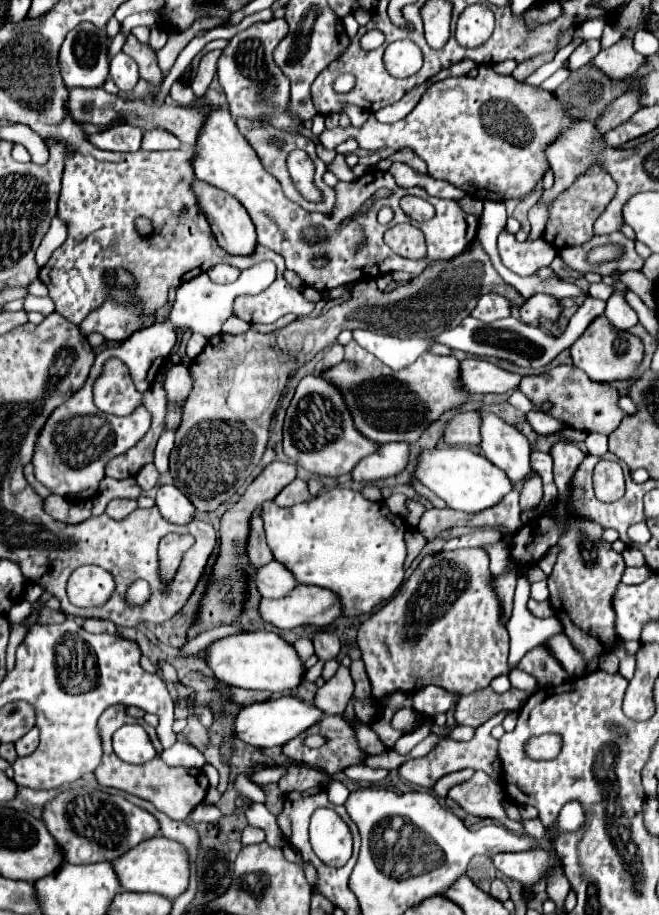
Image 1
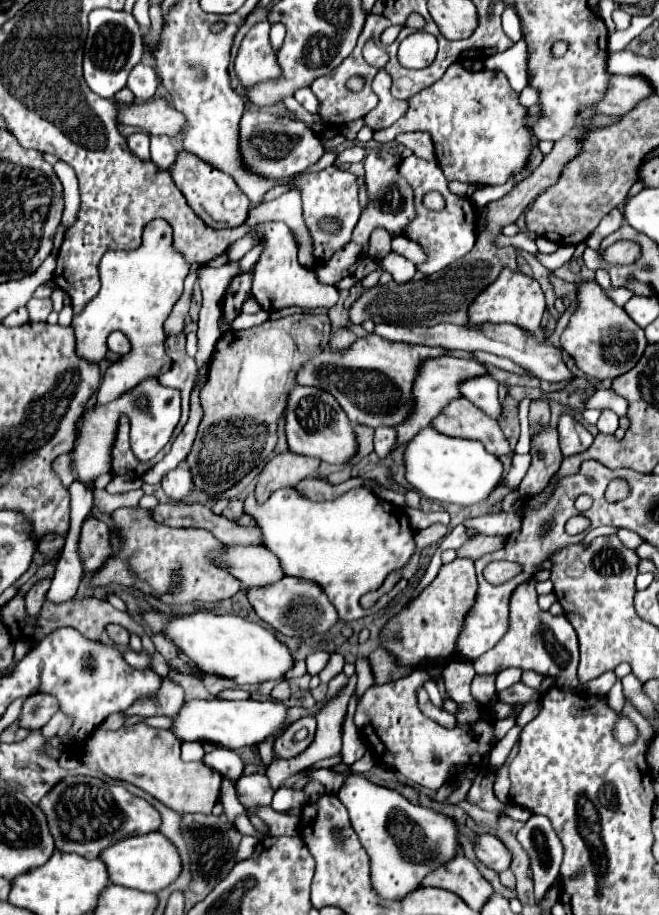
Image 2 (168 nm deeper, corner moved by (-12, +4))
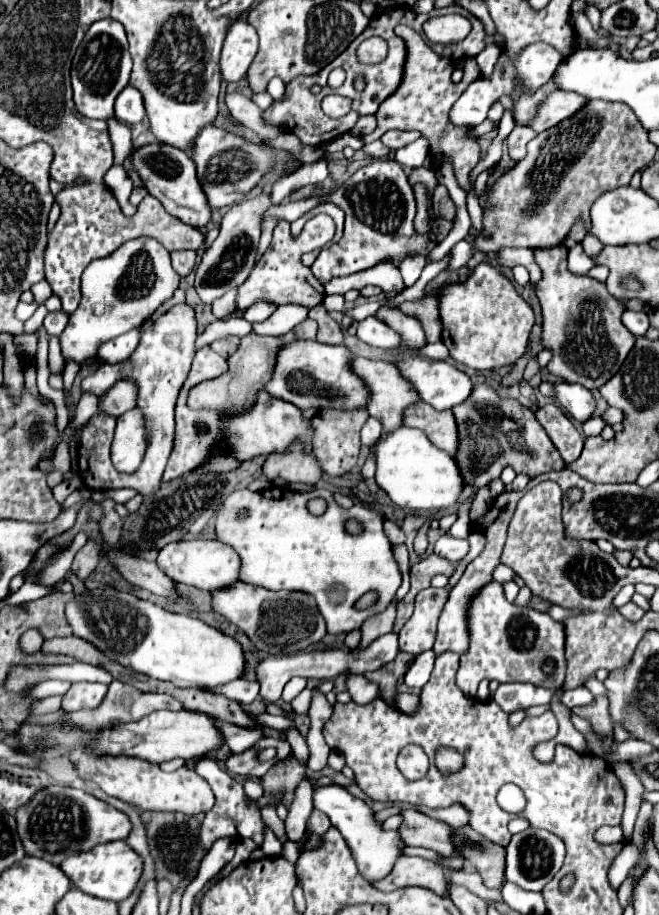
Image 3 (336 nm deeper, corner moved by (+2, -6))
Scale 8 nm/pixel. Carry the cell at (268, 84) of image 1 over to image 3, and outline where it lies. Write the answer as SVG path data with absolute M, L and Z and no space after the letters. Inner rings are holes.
M235 20L227 28L225 44L221 50L221 74L227 82L239 82L259 50L259 38L253 26L245 20Z

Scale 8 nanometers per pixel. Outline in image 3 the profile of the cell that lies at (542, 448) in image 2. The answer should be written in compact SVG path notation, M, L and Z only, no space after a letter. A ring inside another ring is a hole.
M487 382L475 384L473 386L473 394L457 404L453 408L455 414L455 422L457 422L457 430L459 430L459 446L457 446L457 454L453 456L453 460L457 462L457 466L461 468L461 478L465 478L465 486L475 486L475 474L477 474L477 464L481 470L481 464L489 464L483 468L491 468L491 464L495 466L511 466L517 474L529 474L529 476L539 476L543 472L551 472L551 470L561 470L565 468L563 458L559 456L557 448L553 446L551 438L547 436L547 432L543 430L543 426L537 422L535 412L523 404L519 404L513 398L503 398L499 396L493 386L489 386Z

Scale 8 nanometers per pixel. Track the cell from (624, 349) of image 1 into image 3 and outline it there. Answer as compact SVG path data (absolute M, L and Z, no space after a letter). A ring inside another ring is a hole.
M565 244L533 252L543 272L543 278L535 284L543 314L541 346L549 348L553 354L547 370L563 382L579 382L589 390L601 388L613 374L617 374L635 344L635 336L629 334L621 322L621 314L627 310L625 300L613 298L603 282L571 274L567 270Z

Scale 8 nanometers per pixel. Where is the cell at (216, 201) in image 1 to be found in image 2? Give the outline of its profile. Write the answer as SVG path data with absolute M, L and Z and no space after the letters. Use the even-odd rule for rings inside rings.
M181 150L177 160L171 164L169 172L171 172L175 184L179 186L179 190L185 194L191 208L195 210L195 214L207 226L211 226L215 230L221 230L221 228L237 228L237 226L245 224L245 220L249 216L249 210L251 210L251 202L239 190L239 186L235 184L235 180L231 176L227 176L225 172L209 166L207 162L199 160L197 156L193 156L185 150Z

